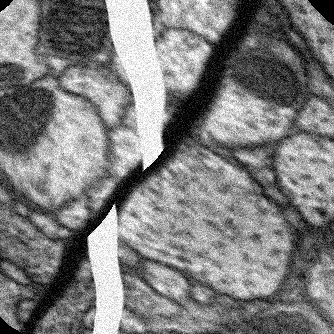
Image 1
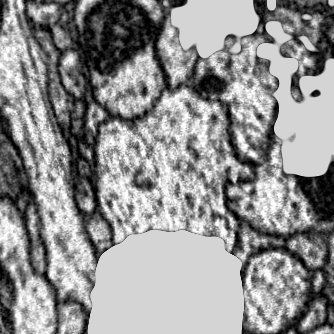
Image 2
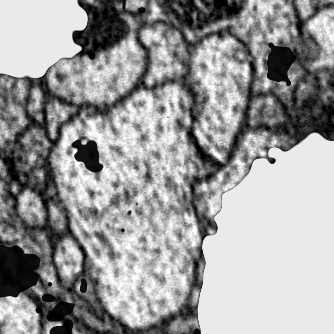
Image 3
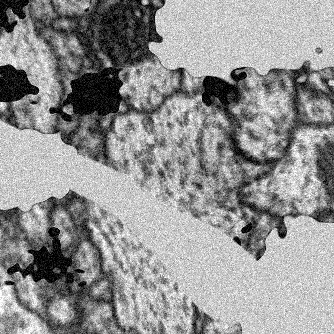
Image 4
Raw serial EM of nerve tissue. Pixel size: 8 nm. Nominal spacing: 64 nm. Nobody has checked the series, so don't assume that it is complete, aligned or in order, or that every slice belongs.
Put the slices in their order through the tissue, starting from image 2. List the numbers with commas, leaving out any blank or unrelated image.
2, 4, 1, 3

